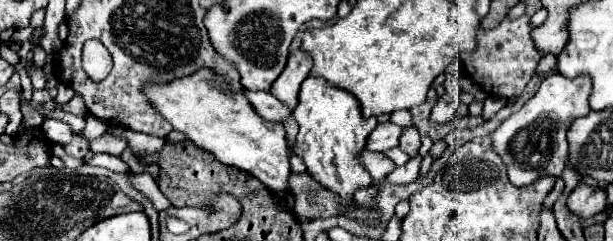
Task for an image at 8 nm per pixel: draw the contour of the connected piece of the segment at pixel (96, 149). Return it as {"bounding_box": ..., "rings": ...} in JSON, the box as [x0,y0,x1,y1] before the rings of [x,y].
{"bounding_box":[90,132,127,156],"rings":[[[107,132],[101,137],[90,142],[92,153],[108,153],[114,156],[120,156],[127,147],[125,139],[108,134]]]}

